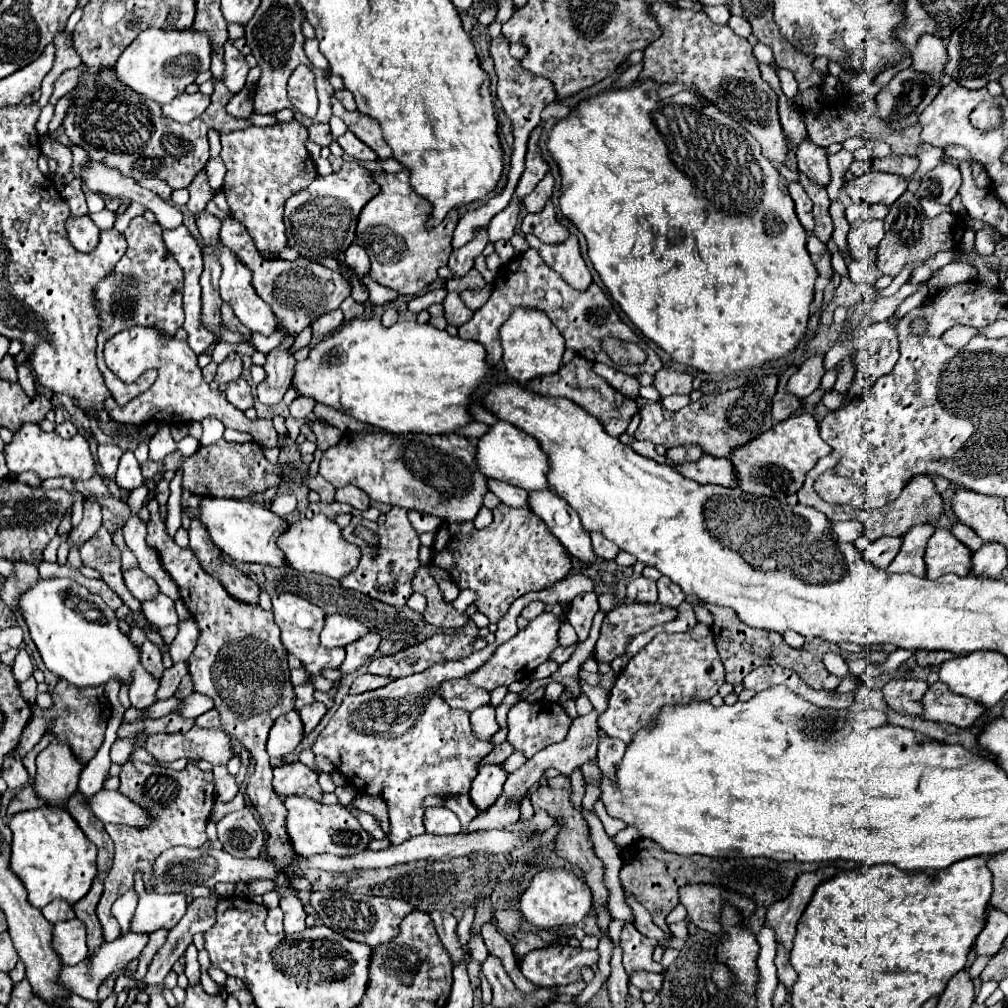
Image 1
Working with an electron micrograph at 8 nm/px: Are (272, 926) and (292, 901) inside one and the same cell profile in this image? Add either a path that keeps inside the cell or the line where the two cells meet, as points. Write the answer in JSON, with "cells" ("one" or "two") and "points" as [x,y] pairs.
{"cells":"two","points":[[279,907],[281,907],[282,915],[284,915],[284,933]]}

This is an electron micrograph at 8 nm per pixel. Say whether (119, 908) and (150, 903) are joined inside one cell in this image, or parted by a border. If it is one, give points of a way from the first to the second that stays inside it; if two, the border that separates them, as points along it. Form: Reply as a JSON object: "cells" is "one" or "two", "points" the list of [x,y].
{"cells":"two","points":[[131,932],[131,922],[133,920],[133,916],[135,915],[137,905],[139,902],[139,897],[135,890]]}

